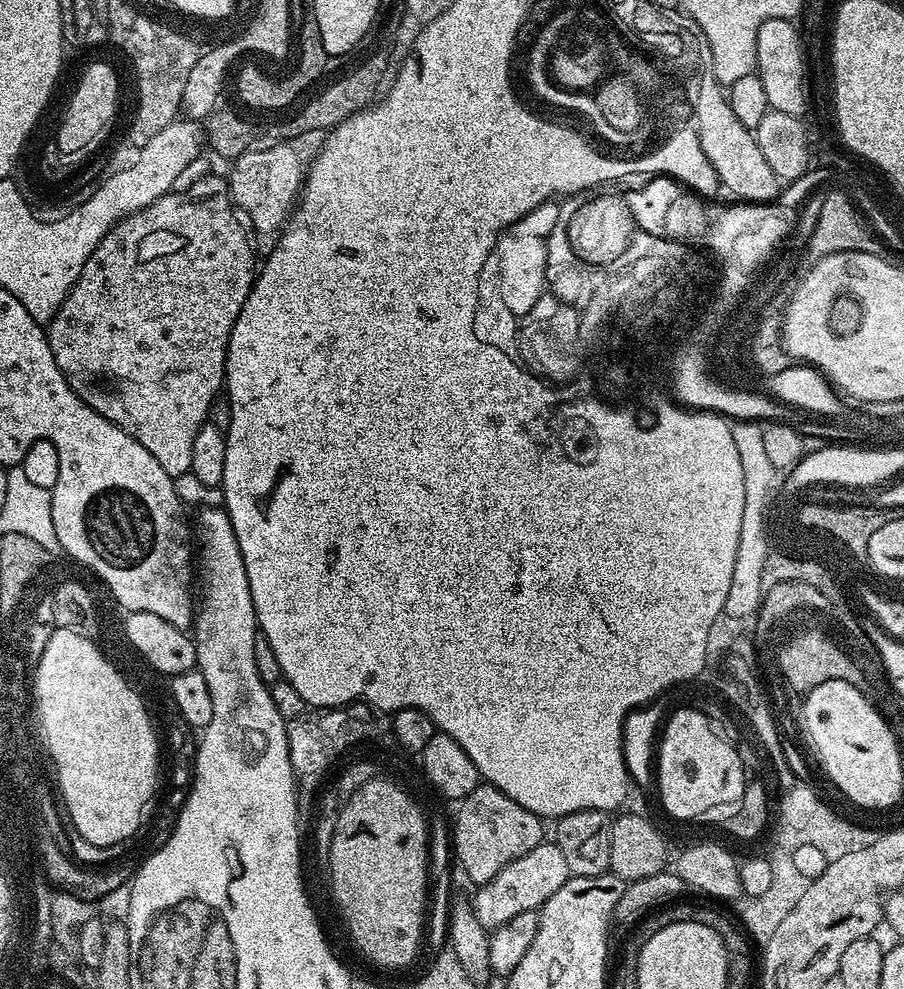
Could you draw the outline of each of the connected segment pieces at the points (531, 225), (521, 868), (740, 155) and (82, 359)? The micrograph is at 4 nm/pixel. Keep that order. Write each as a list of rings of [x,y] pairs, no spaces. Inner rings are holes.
[[[540,204],[496,239],[480,271],[478,294],[502,294],[512,314],[535,309],[540,300],[540,220],[548,220],[548,216],[560,216],[560,208],[543,208]]]
[[[545,842],[534,846],[530,854],[510,862],[490,882],[479,885],[475,889],[476,897],[471,897],[470,903],[478,922],[487,930],[502,926],[514,918],[514,914],[534,912],[545,904],[550,894],[562,890],[562,886],[568,881],[569,870],[566,866],[566,857],[562,850],[558,850],[555,842]]]
[[[705,74],[700,80],[700,89],[694,92],[694,115],[696,129],[702,142],[710,166],[714,166],[716,177],[721,185],[744,202],[772,202],[782,187],[782,181],[766,162],[765,155],[759,149],[753,129],[742,126],[730,110],[725,89],[716,83],[716,77]]]
[[[209,174],[202,177],[204,184],[194,182],[189,189],[181,192],[170,191],[162,198],[155,200],[150,206],[132,213],[124,220],[119,220],[98,242],[94,254],[82,266],[82,274],[74,282],[71,292],[62,302],[62,306],[56,311],[56,315],[48,321],[46,331],[48,333],[48,345],[54,354],[54,362],[58,362],[58,370],[66,378],[66,382],[102,418],[106,418],[114,426],[118,426],[130,438],[134,438],[166,470],[170,477],[187,476],[192,470],[192,459],[194,458],[194,438],[198,438],[198,430],[209,419],[208,411],[216,400],[216,391],[225,387],[224,363],[228,357],[228,343],[230,334],[234,330],[234,322],[250,294],[252,284],[256,280],[258,271],[258,256],[252,253],[252,244],[240,225],[237,209],[234,207],[232,195],[229,192],[229,181],[222,175]]]

